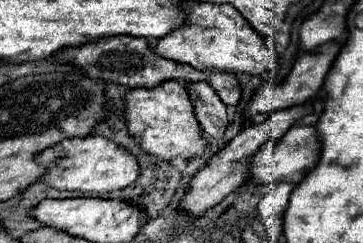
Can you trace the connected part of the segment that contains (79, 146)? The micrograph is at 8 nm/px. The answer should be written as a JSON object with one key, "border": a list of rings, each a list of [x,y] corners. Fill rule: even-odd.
{"border":[[[88,135],[88,137],[70,137],[64,139],[52,147],[46,147],[40,151],[36,157],[36,163],[40,163],[46,173],[42,175],[42,181],[50,187],[56,189],[68,189],[68,191],[80,191],[80,193],[110,193],[128,187],[132,181],[138,177],[138,163],[136,159],[120,149],[116,143],[98,137],[98,135]]]}

